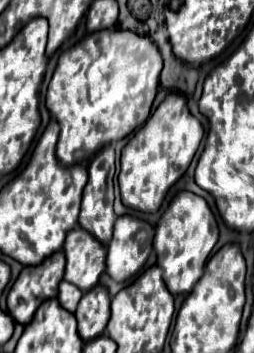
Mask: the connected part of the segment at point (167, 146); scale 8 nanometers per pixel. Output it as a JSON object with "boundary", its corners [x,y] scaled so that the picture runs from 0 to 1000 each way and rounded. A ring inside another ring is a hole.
{"boundary":[[[705,263],[657,269],[610,320],[579,337],[579,348],[531,371],[476,433],[469,535],[484,581],[563,603],[610,603],[634,586],[665,530],[736,484],[791,394],[799,360],[744,320],[728,275]]]}

